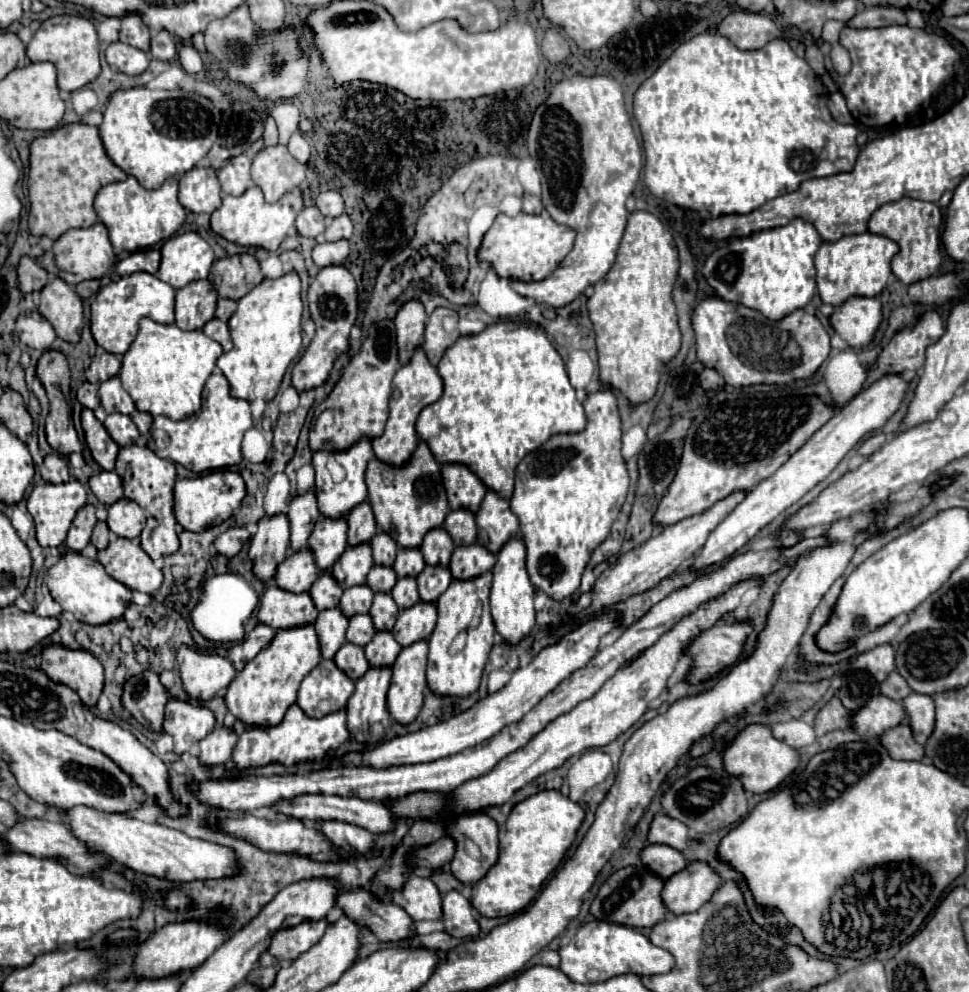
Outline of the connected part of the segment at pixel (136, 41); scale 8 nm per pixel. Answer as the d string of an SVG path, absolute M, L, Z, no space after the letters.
M129 13L121 17L121 31L119 41L137 47L141 51L149 51L149 27L141 21L137 13Z

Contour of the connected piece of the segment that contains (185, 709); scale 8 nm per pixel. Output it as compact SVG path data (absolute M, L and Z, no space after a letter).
M171 697L165 705L163 731L175 741L175 753L189 751L215 727L215 715L205 705L179 701Z

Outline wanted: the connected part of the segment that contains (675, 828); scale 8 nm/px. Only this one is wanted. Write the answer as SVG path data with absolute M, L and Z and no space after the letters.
M657 815L651 821L647 843L661 843L661 845L669 845L677 851L683 851L687 847L687 841L689 841L687 827L681 821L671 819L667 815Z

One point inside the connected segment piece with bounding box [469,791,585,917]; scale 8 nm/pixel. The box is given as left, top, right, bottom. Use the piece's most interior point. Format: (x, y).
(538, 832)

